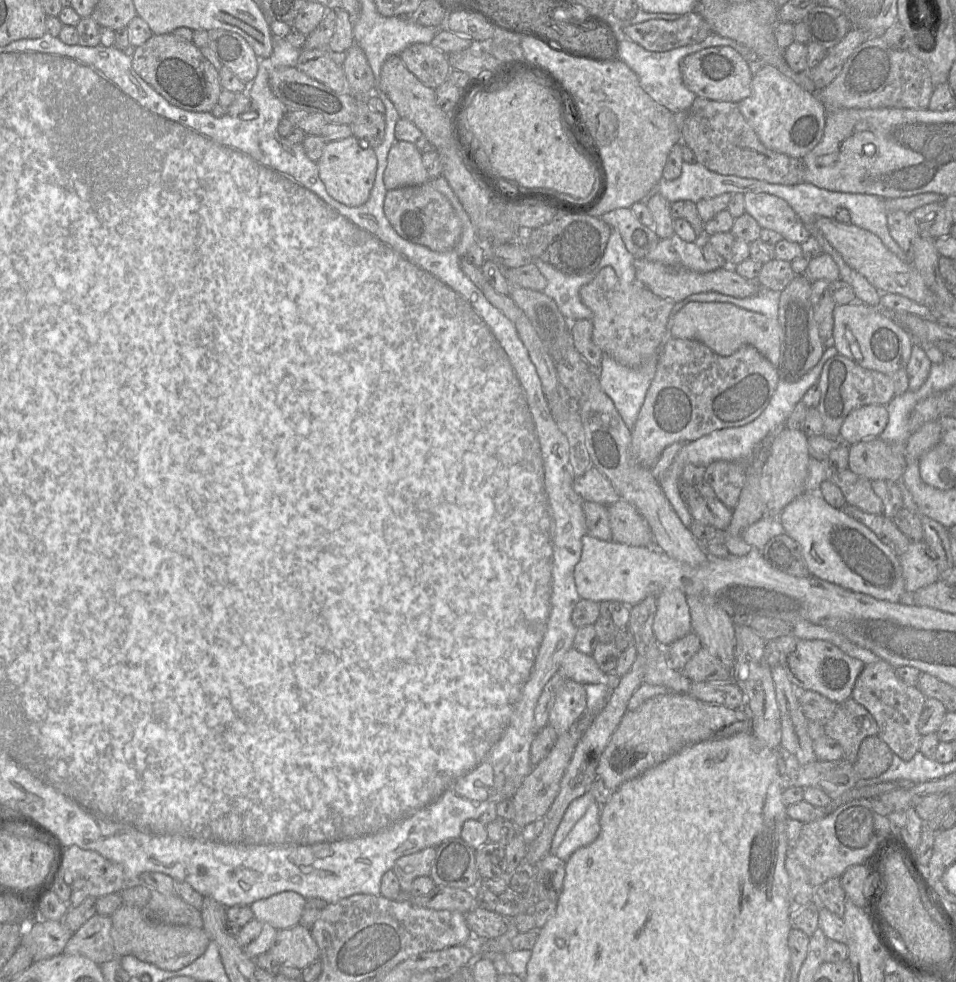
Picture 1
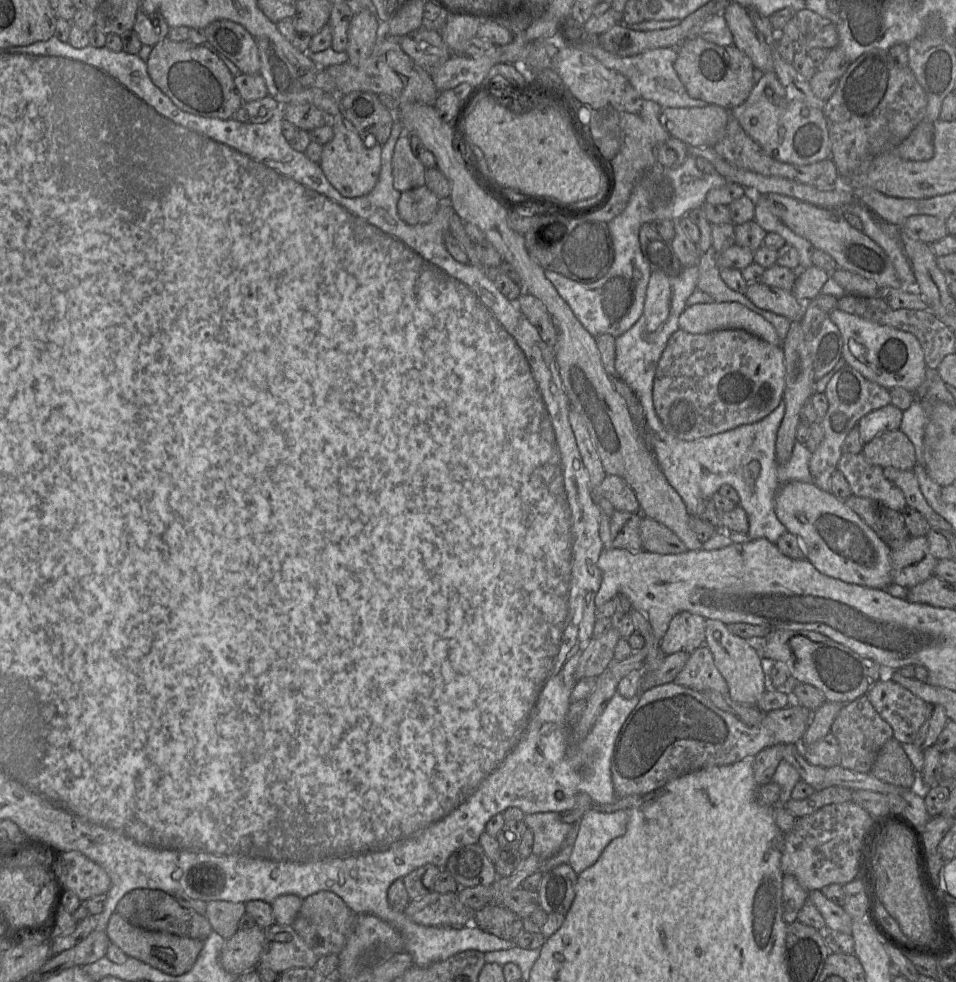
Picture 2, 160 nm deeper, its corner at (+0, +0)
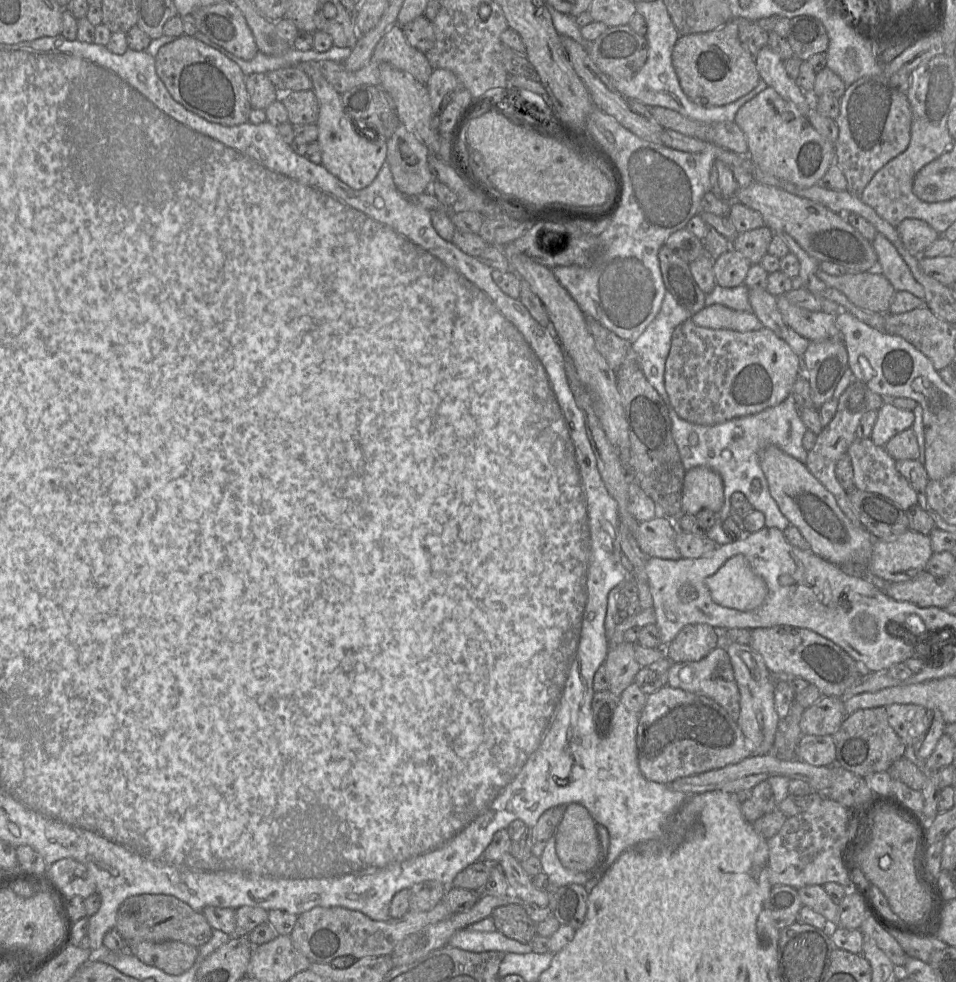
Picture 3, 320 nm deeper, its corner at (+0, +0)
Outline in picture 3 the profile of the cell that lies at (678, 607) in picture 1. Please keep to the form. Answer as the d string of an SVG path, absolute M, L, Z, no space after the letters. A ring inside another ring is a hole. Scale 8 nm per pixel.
M689 624L662 649L672 663L696 662L721 644L722 636L719 630L708 624Z

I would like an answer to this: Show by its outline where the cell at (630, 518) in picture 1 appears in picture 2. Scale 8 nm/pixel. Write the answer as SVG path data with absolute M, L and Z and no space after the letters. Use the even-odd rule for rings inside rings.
M642 516L640 536L643 550L658 554L681 554L688 549L680 538L664 525Z

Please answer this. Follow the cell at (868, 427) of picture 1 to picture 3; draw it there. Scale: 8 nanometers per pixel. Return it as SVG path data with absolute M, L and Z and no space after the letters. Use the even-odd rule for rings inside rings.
M886 400L877 411L877 419L870 439L877 446L884 447L896 434L912 427L913 411L895 407L892 400Z

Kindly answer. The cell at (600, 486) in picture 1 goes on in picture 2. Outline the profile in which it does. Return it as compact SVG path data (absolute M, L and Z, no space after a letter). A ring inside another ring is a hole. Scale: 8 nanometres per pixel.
M607 474L599 485L599 494L610 501L616 510L640 513L635 492L620 476Z

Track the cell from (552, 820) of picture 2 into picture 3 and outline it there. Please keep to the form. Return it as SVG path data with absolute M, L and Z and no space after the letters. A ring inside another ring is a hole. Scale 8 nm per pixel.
M555 836L548 840L540 860L543 872L549 879L548 891L550 893L568 884L585 885L592 876L592 872L574 872L562 865L556 852Z

